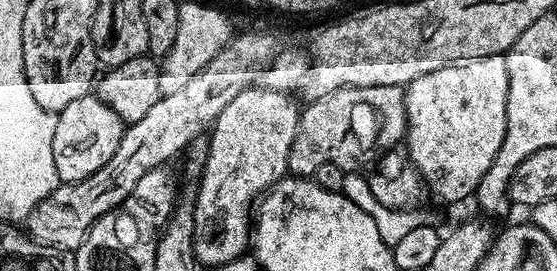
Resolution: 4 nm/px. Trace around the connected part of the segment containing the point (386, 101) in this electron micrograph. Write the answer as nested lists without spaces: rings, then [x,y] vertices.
[[[345,87],[305,105],[298,117],[292,153],[288,153],[289,174],[294,177],[317,176],[317,171],[329,163],[343,167],[346,173],[357,172],[365,165],[370,147],[378,143],[379,152],[391,151],[406,138],[406,93],[401,87]]]

